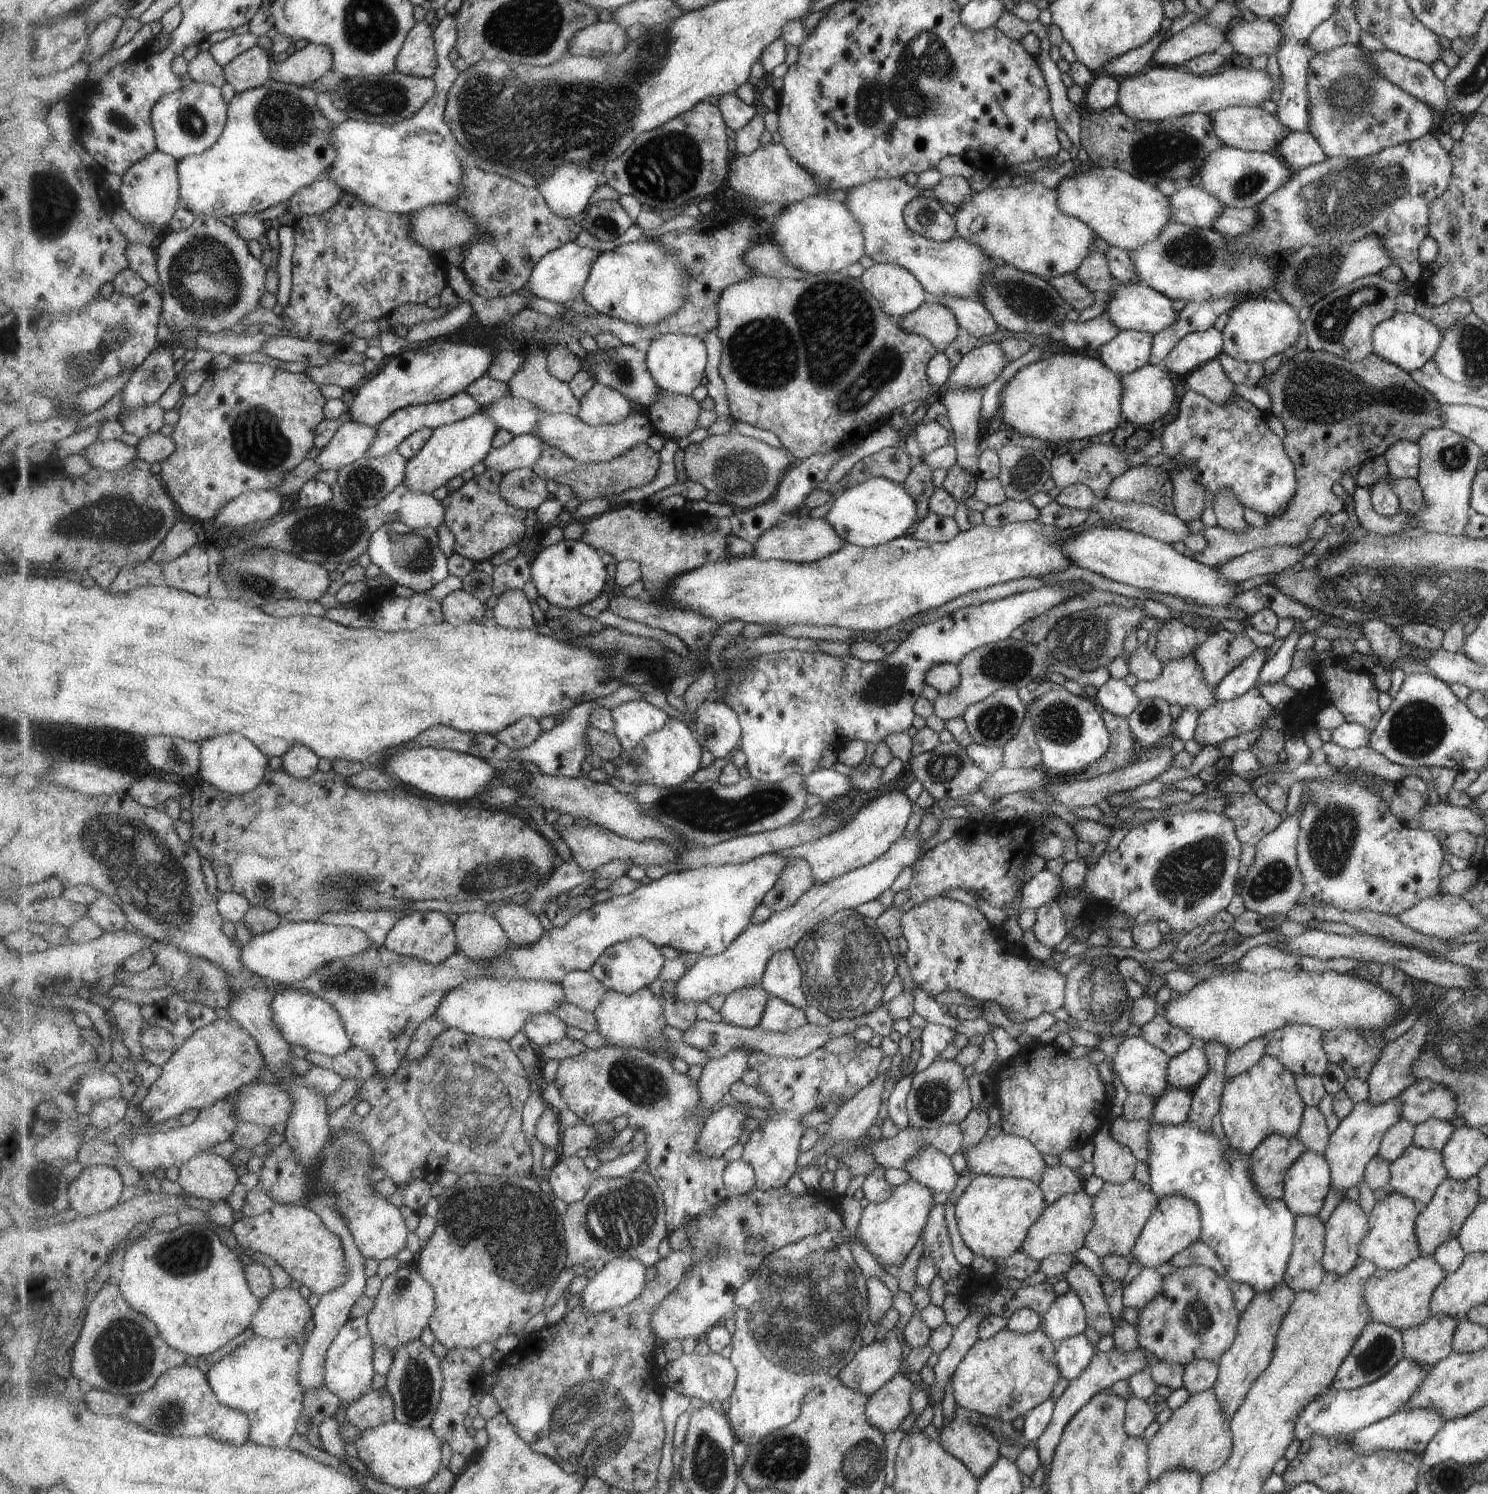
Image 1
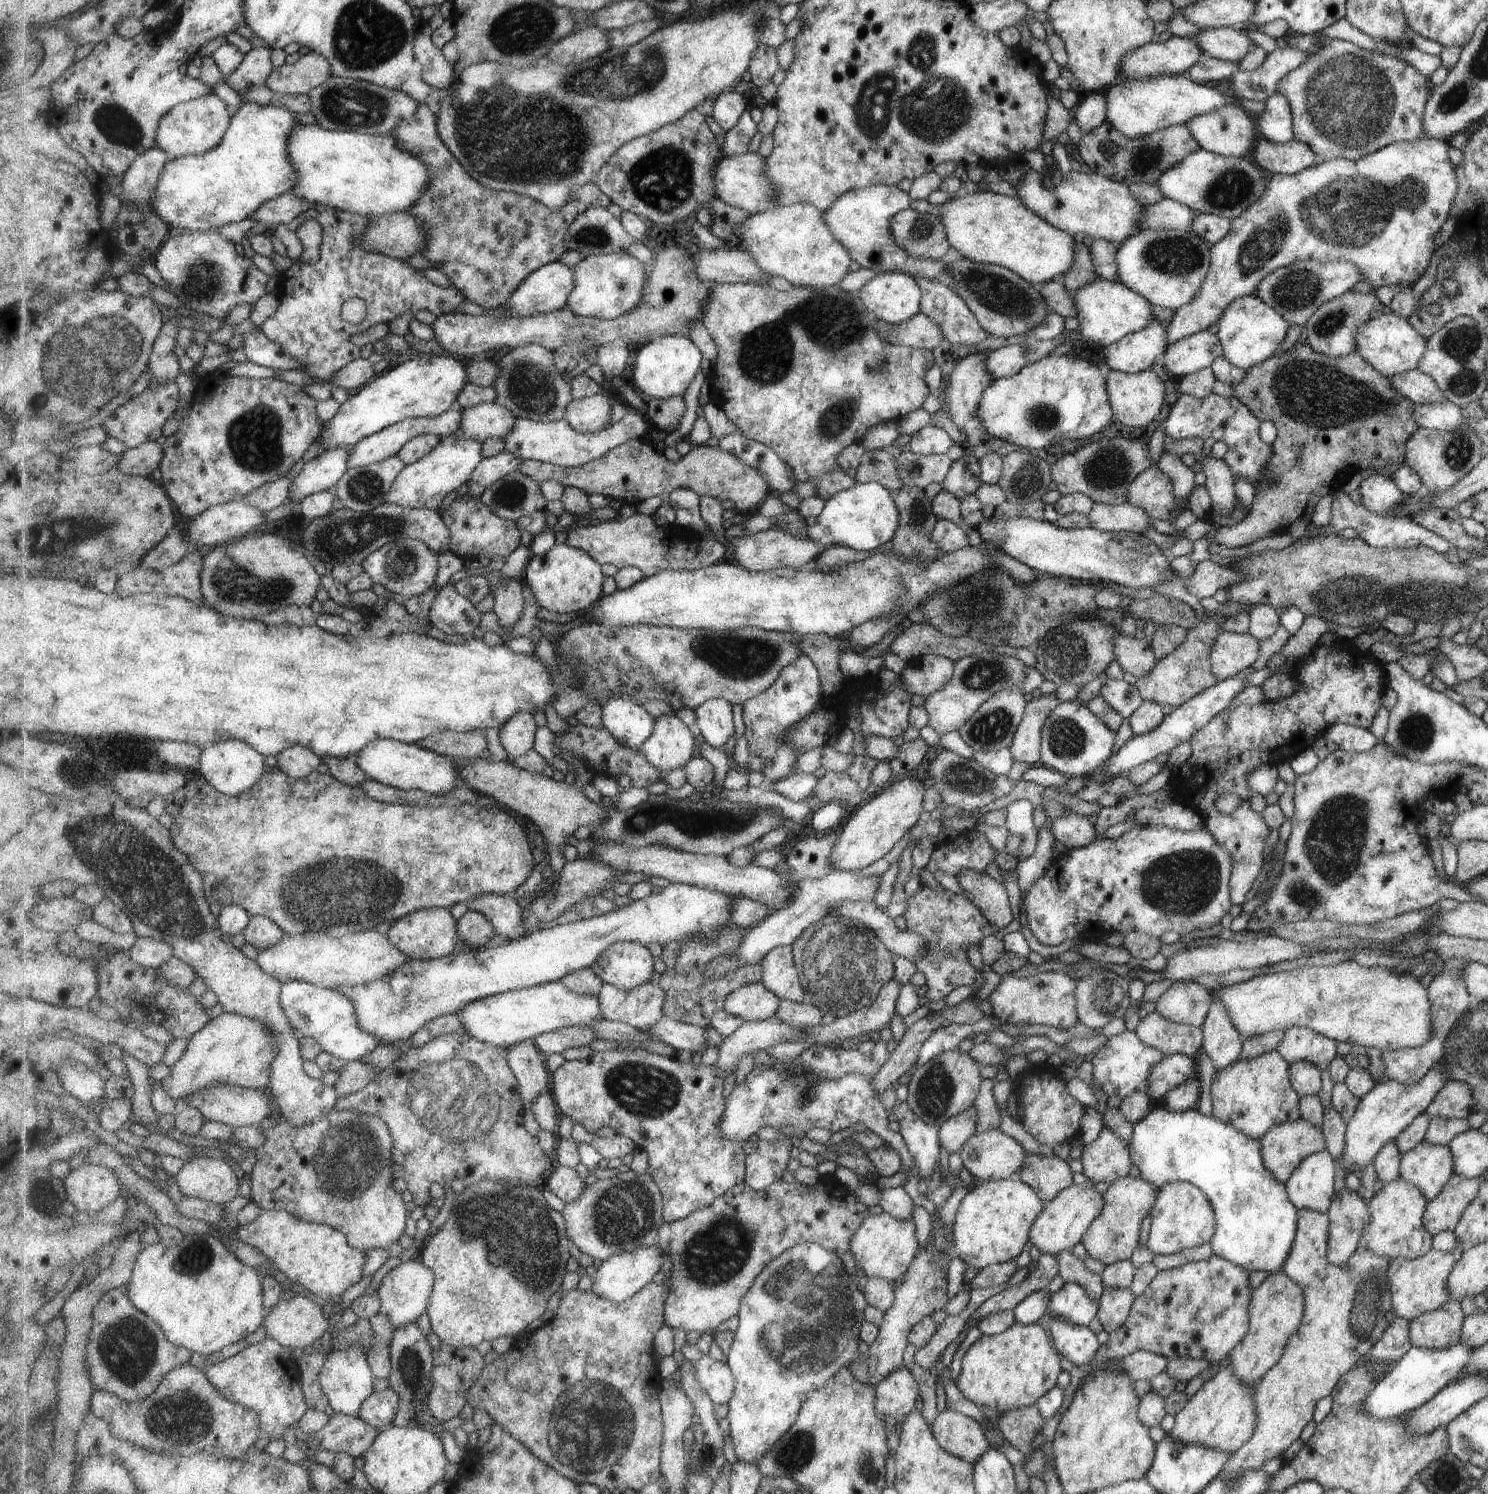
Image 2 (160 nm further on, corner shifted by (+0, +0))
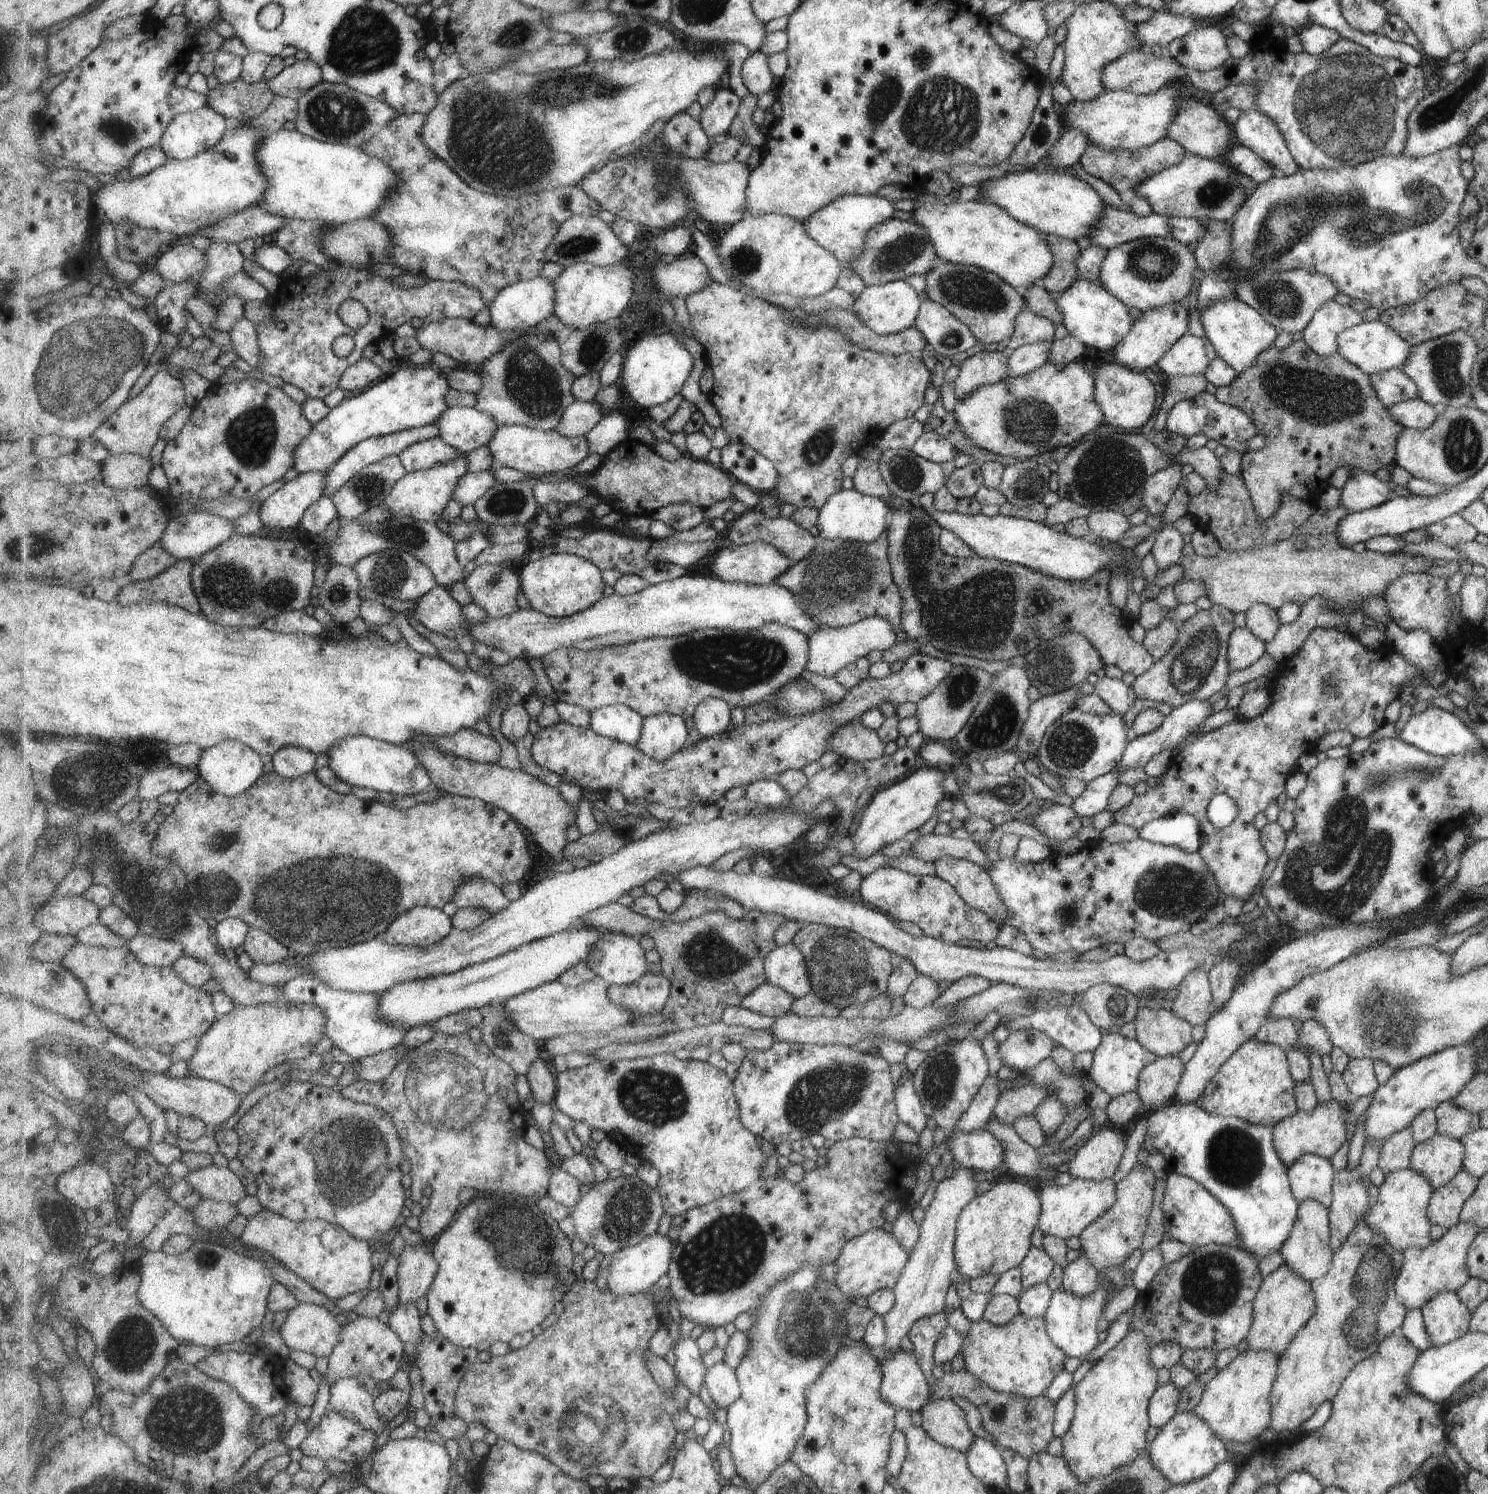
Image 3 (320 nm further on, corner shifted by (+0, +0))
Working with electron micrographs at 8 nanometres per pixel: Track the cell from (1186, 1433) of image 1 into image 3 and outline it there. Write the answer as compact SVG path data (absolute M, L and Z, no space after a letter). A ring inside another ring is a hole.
M1245 1350L1238 1352L1235 1358L1222 1368L1212 1380L1204 1384L1199 1402L1192 1408L1201 1420L1210 1425L1211 1430L1223 1442L1246 1443L1251 1439L1262 1438L1263 1430L1270 1424L1270 1390L1277 1378L1278 1356L1273 1351Z

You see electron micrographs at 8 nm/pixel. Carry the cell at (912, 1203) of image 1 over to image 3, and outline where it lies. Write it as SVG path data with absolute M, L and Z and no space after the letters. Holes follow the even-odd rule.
M871 1229L845 1244L837 1259L834 1260L836 1273L831 1283L846 1293L851 1300L859 1296L866 1298L873 1291L892 1289L909 1258L909 1251L899 1246L889 1229Z

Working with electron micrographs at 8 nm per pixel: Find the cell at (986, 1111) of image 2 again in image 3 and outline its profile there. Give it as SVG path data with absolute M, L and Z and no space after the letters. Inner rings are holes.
M1037 1085L1007 1088L999 1093L991 1117L1004 1125L1011 1125L1019 1117L1033 1114L1035 1107L1046 1096L1046 1089Z

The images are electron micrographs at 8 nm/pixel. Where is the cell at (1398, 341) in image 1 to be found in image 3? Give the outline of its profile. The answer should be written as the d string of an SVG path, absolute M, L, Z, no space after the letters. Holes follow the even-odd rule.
M1381 321L1361 322L1354 327L1346 328L1337 338L1337 354L1348 360L1351 364L1358 366L1364 373L1375 374L1387 369L1399 368L1406 362L1411 344L1400 337L1390 326Z

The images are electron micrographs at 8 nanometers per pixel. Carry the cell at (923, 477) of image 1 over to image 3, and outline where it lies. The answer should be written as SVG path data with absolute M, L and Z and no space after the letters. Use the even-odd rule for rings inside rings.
M918 504L907 511L892 510L887 536L889 537L889 563L893 579L902 598L901 623L906 638L931 644L943 654L961 654L981 660L1018 660L1039 643L1065 633L1079 633L1098 650L1102 663L1118 666L1122 672L1142 675L1154 662L1143 648L1127 636L1121 610L1111 604L1109 582L1111 573L1099 570L1089 579L1068 581L1047 576L1042 572L995 559L982 559L977 555L955 558L941 550L938 536L940 526Z

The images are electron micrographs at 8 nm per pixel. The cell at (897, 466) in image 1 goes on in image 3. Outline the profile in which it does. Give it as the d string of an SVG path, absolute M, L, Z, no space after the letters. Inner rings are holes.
M859 457L851 478L852 488L870 497L889 497L890 489L878 471L878 464L871 459Z

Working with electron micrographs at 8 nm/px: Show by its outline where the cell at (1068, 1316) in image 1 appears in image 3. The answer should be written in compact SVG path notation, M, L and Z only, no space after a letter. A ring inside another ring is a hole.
M1083 1253L1062 1269L1063 1276L1059 1288L1080 1297L1094 1291L1097 1271Z

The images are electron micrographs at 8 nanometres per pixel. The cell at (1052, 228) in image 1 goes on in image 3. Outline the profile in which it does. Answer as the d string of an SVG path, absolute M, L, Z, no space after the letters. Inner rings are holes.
M977 199L967 202L945 200L940 205L921 202L911 220L929 233L937 260L995 273L1016 290L1032 286L1052 266L1053 256L1037 230L1016 221L997 205L988 205Z

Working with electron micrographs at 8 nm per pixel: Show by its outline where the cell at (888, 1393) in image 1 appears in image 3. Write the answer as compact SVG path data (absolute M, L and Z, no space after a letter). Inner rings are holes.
M901 1348L880 1360L882 1371L881 1397L894 1407L904 1408L907 1412L919 1411L929 1396L929 1386L925 1382L924 1372L921 1372L920 1366L917 1366L917 1361L913 1352Z

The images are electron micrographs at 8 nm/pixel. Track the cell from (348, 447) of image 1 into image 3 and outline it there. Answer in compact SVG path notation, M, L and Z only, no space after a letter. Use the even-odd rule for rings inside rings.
M326 472L301 473L272 495L259 508L267 530L287 530L301 524L306 510L324 496Z

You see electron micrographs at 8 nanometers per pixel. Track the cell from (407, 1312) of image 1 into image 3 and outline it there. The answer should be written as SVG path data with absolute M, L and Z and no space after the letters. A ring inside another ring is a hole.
M426 1243L414 1247L409 1245L399 1254L398 1279L401 1303L416 1301L417 1298L425 1296L438 1274L439 1261L426 1246Z

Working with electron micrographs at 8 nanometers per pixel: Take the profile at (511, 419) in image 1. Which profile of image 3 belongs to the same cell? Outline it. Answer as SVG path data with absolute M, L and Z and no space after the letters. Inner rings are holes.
M449 407L438 418L440 437L467 455L485 446L499 428L489 414L471 407Z

